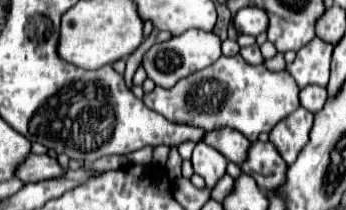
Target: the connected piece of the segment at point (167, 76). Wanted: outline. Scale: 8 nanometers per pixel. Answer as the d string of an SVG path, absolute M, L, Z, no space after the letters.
M190 28L184 34L174 36L170 40L162 42L162 44L154 44L144 54L142 64L148 72L148 78L152 78L154 84L170 88L170 86L174 86L174 82L178 82L178 78L184 78L186 74L192 74L196 70L202 70L202 68L214 64L222 56L220 44L222 42L214 32L204 32L204 30L198 30L198 28Z

